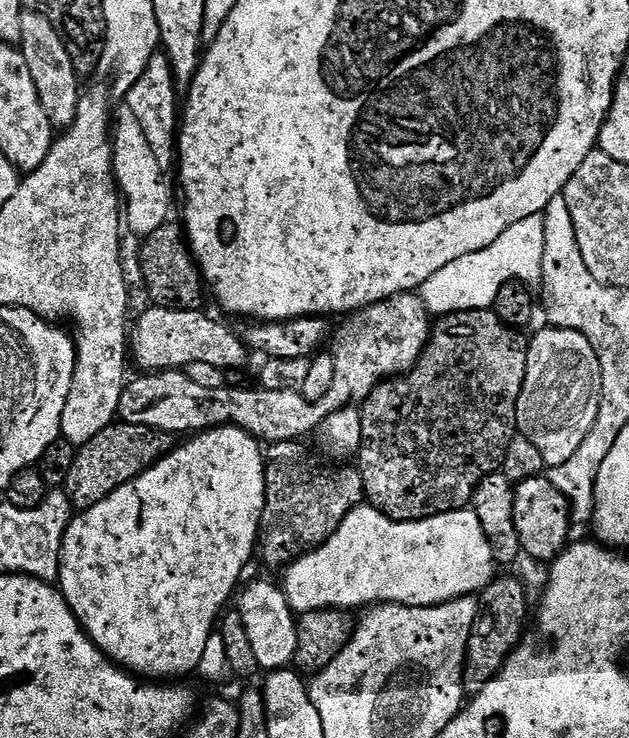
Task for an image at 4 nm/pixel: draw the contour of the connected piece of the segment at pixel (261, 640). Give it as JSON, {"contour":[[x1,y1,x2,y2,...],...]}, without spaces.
{"contour":[[255,580,245,585,237,597,236,611,242,618,254,658,261,671,271,672,287,669,294,661,297,652,297,621,283,591,263,580]]}

